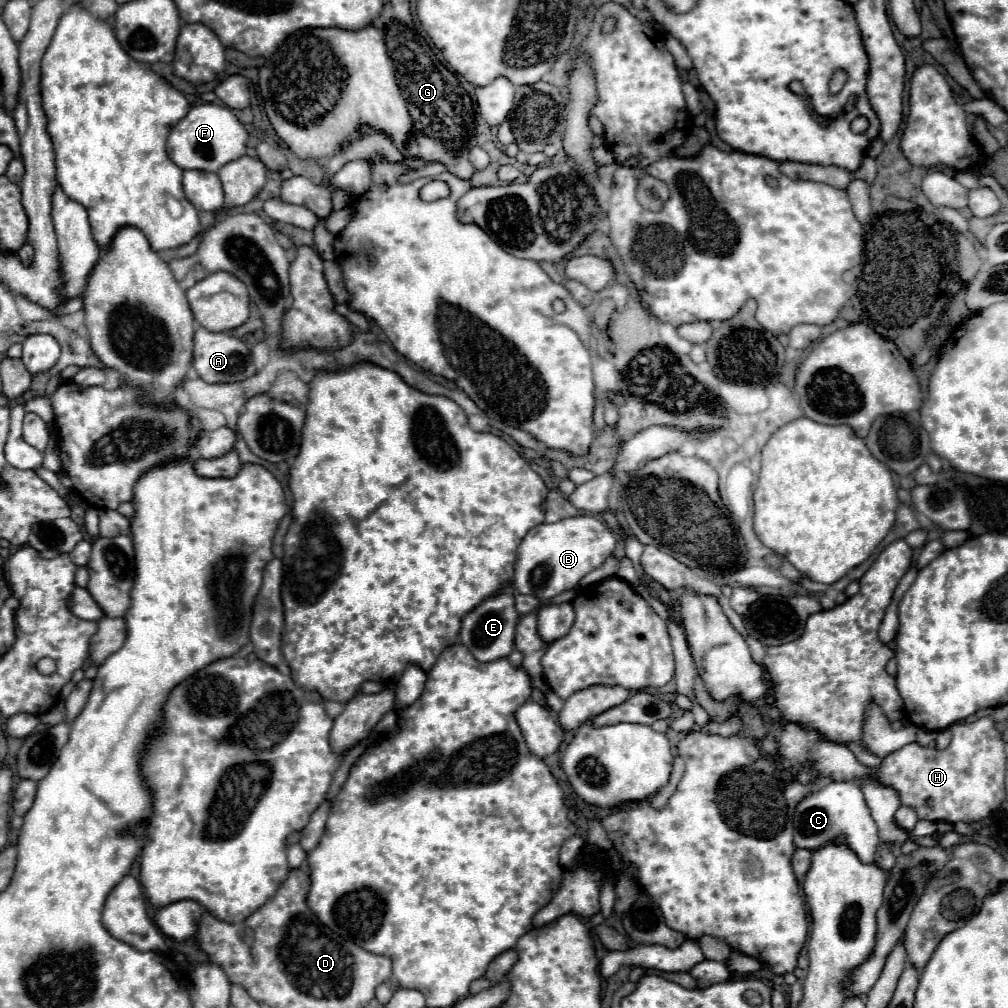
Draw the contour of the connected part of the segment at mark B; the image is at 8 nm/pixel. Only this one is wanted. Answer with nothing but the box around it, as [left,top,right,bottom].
[514,514,616,600]

